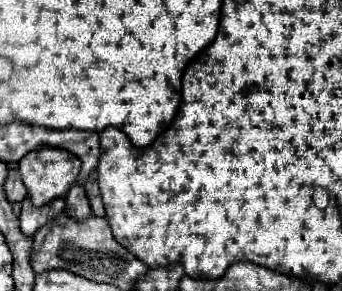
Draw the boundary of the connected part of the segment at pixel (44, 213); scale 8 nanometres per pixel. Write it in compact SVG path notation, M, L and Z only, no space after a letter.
M25 198L21 204L23 204L23 210L21 210L19 222L21 222L21 232L27 234L27 236L33 236L43 224L47 224L49 220L59 216L63 212L63 208L65 208L63 198L55 198L53 202L45 204L41 208L35 208L29 198Z

